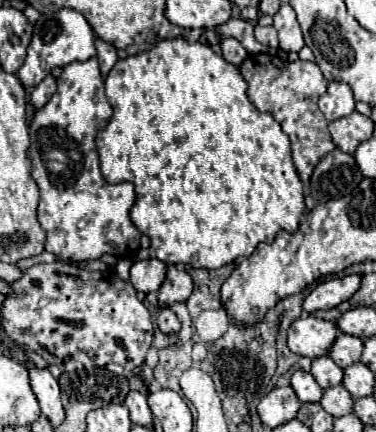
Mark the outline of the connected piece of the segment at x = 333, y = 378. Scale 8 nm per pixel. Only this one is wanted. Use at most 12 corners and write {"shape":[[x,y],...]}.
{"shape":[[329,355],[313,359],[311,375],[321,389],[339,385],[343,369]]}

